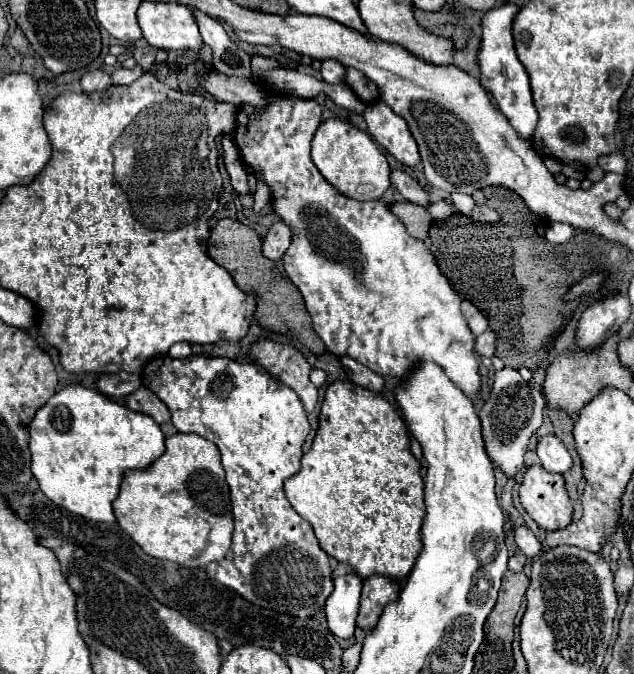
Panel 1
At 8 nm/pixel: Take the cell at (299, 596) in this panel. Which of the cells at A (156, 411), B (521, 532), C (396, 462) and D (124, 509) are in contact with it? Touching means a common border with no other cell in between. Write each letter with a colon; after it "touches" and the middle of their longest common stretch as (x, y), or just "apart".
A: touches (159, 399)
B: apart
C: touches (300, 515)
D: touches (226, 484)

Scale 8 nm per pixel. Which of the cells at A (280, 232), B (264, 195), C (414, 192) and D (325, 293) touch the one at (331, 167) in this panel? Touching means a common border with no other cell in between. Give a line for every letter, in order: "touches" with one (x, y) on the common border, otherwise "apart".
A: apart
B: apart
C: touches (390, 177)
D: touches (326, 179)

